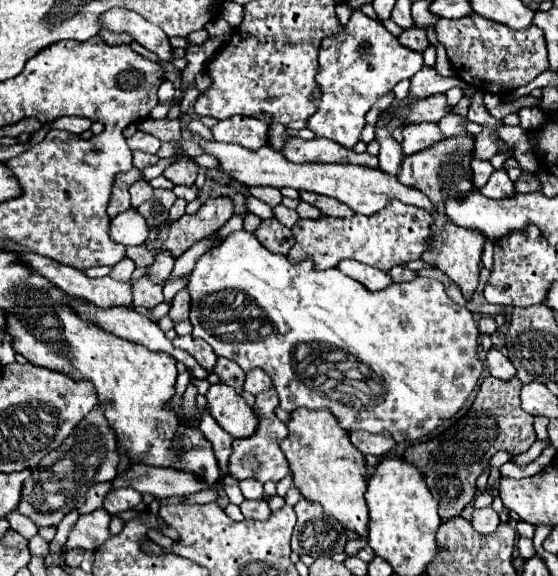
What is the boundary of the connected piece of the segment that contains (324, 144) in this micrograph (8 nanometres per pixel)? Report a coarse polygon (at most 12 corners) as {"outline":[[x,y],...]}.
{"outline":[[329,139],[287,141],[293,163],[353,163],[379,167],[369,153],[343,149]]}

